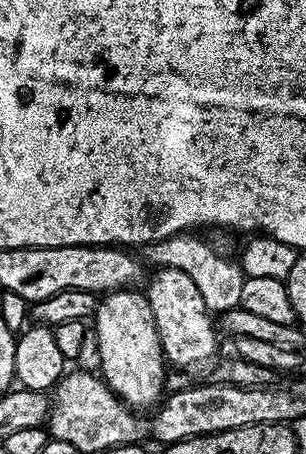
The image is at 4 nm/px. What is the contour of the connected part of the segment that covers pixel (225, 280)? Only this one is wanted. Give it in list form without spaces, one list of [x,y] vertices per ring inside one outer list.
[[[182,233],[173,235],[171,238],[161,239],[159,242],[144,243],[138,250],[138,259],[142,264],[155,269],[163,267],[182,269],[183,273],[187,273],[191,281],[198,286],[199,293],[203,295],[206,310],[222,315],[231,308],[240,306],[243,285],[247,277],[234,260],[232,262],[223,257],[207,242],[195,236]]]

